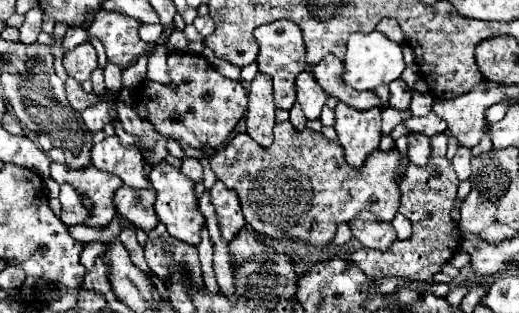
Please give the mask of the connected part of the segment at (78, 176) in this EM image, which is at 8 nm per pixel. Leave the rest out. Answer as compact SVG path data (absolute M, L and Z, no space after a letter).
M50 164L50 176L62 186L70 184L76 188L78 194L86 196L94 202L92 220L86 222L86 226L104 226L110 224L110 220L116 214L112 196L122 186L122 180L110 172L102 172L90 164L90 168L82 168L82 172L70 172L66 164Z

